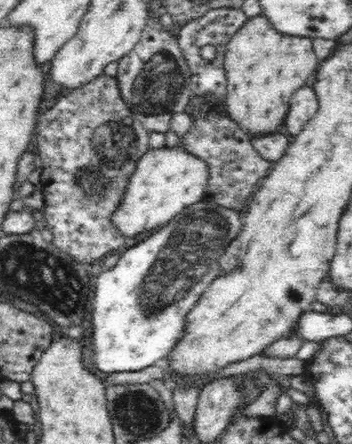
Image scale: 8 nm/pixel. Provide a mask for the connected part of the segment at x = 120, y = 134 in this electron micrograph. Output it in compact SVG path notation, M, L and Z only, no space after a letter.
M103 75L86 83L70 95L60 95L57 102L38 118L35 137L38 154L42 160L40 187L44 193L46 227L54 236L53 245L80 263L92 263L104 257L116 247L122 247L122 239L111 222L122 199L128 179L133 175L137 161L149 149L149 131L134 119L122 99L116 77Z

